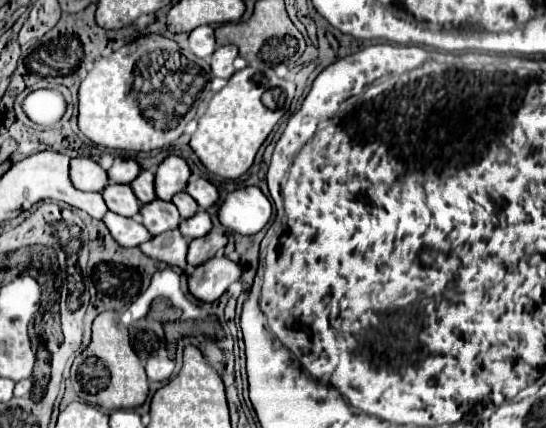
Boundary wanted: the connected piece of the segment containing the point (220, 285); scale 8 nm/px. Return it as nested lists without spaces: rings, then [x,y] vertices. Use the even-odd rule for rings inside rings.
[[[216,255],[210,261],[198,265],[190,277],[188,277],[188,287],[190,293],[200,299],[200,301],[216,301],[230,283],[238,281],[242,275],[244,267],[240,263],[230,261],[224,255]]]

